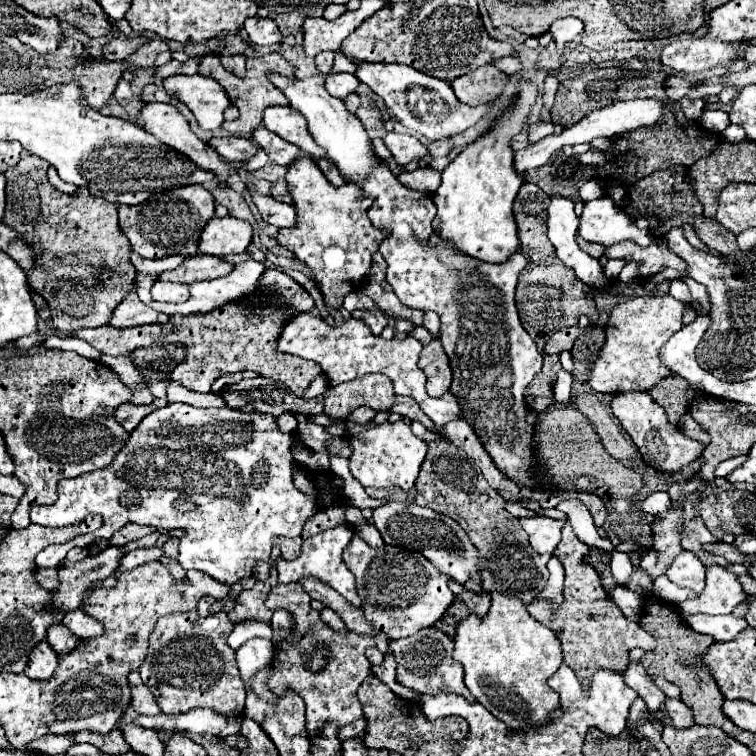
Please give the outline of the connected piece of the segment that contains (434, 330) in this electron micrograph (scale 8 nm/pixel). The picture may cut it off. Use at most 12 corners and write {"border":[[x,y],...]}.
{"border":[[423,311],[423,325],[439,339],[439,317],[433,311]]}

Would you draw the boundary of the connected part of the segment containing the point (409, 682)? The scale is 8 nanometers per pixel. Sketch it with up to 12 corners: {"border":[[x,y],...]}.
{"border":[[437,627],[395,639],[397,683],[471,699],[453,639]]}

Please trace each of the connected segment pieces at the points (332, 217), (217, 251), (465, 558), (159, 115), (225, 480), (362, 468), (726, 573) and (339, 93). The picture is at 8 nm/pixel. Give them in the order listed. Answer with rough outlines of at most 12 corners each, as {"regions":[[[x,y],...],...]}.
{"regions":[[[313,159],[285,179],[297,211],[277,243],[329,309],[367,279],[387,231],[355,183]],[[211,217],[199,253],[239,255],[251,243],[251,225]],[[389,501],[373,511],[385,545],[425,555],[481,589],[477,549],[447,515]],[[169,103],[143,105],[139,123],[227,183],[225,163]],[[169,403],[31,523],[181,529],[179,563],[235,585],[343,499],[293,487],[275,417]],[[403,421],[349,439],[365,487],[409,491],[427,453]],[[713,565],[683,615],[727,615],[747,599],[729,569]],[[351,73],[329,75],[325,89],[337,99],[355,93],[359,79]]]}

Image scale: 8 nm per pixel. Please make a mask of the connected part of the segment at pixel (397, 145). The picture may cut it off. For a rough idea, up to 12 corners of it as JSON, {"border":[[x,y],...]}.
{"border":[[387,133],[385,147],[399,165],[421,161],[429,151],[411,135]]}

